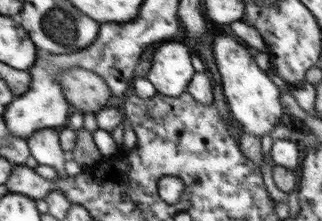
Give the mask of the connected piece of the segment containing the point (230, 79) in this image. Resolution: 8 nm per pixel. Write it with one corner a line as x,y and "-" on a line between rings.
224,31
218,32
212,45
214,46
213,57
223,84
223,93
234,123
248,134
260,138
266,132
272,132
277,124
281,124
280,117
284,114
282,103
280,103
280,89
276,87
267,73
256,65
254,51
234,35

